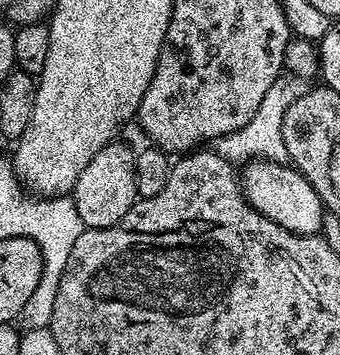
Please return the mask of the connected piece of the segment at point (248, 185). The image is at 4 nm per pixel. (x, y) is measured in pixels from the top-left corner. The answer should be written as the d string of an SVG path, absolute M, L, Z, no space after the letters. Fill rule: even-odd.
M252 159L242 169L242 192L248 202L274 223L291 233L316 235L324 224L324 205L318 191L288 163ZM245 168L245 169L244 169Z

